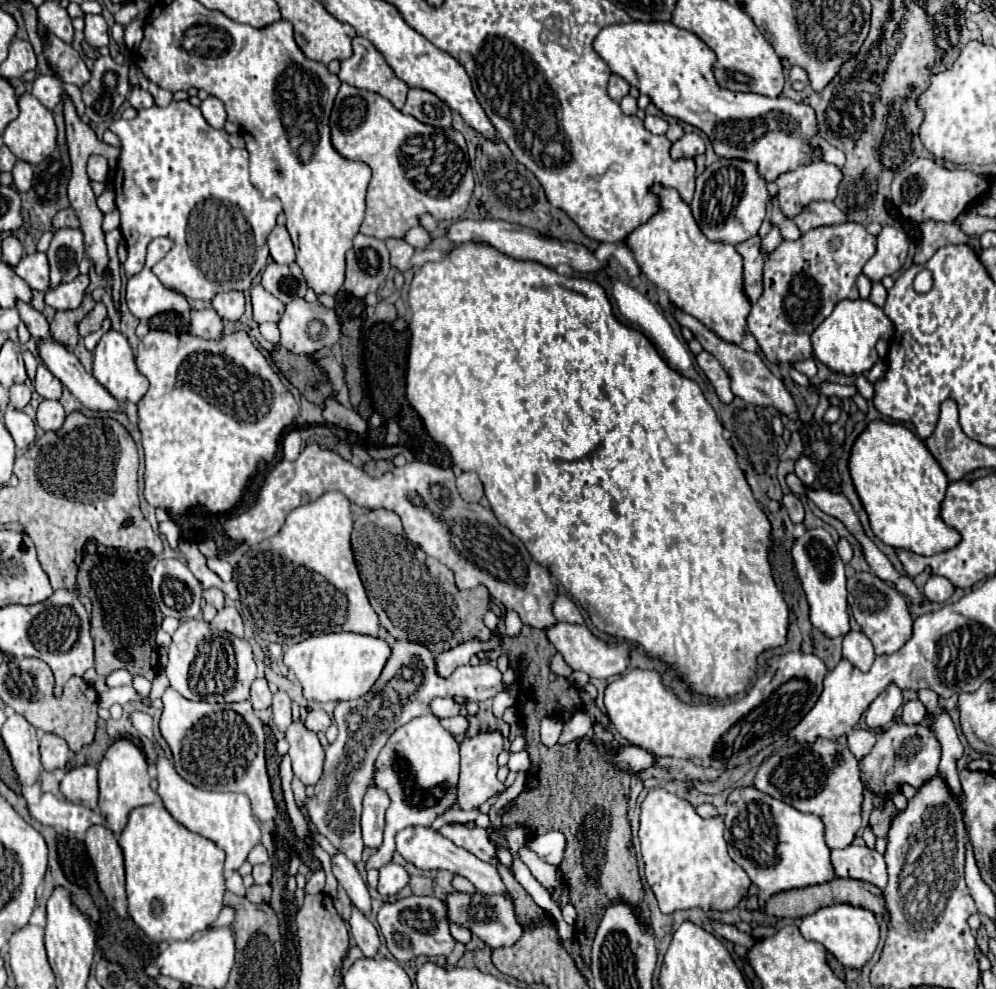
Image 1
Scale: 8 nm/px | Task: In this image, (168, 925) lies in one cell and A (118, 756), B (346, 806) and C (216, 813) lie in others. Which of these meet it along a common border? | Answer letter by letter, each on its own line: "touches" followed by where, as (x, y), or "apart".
A: touches (131, 812)
B: apart
C: touches (198, 834)

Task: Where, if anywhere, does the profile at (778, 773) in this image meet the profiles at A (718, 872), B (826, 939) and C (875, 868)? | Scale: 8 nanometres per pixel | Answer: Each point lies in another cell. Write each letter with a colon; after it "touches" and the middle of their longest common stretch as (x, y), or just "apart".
A: apart
B: apart
C: touches (842, 847)

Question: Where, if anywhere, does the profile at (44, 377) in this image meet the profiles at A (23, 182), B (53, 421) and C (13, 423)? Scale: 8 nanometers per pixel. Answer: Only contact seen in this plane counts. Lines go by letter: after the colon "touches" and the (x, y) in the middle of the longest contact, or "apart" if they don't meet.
A: apart
B: touches (51, 399)
C: apart

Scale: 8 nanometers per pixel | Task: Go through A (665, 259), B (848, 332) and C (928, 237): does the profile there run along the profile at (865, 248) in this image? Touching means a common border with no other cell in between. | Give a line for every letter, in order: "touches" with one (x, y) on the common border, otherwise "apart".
A: touches (746, 318)
B: touches (819, 325)
C: apart

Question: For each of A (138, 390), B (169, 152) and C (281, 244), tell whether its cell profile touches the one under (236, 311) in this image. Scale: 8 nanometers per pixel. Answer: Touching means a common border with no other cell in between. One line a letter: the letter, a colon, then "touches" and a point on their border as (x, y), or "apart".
A: apart
B: touches (225, 292)
C: apart

